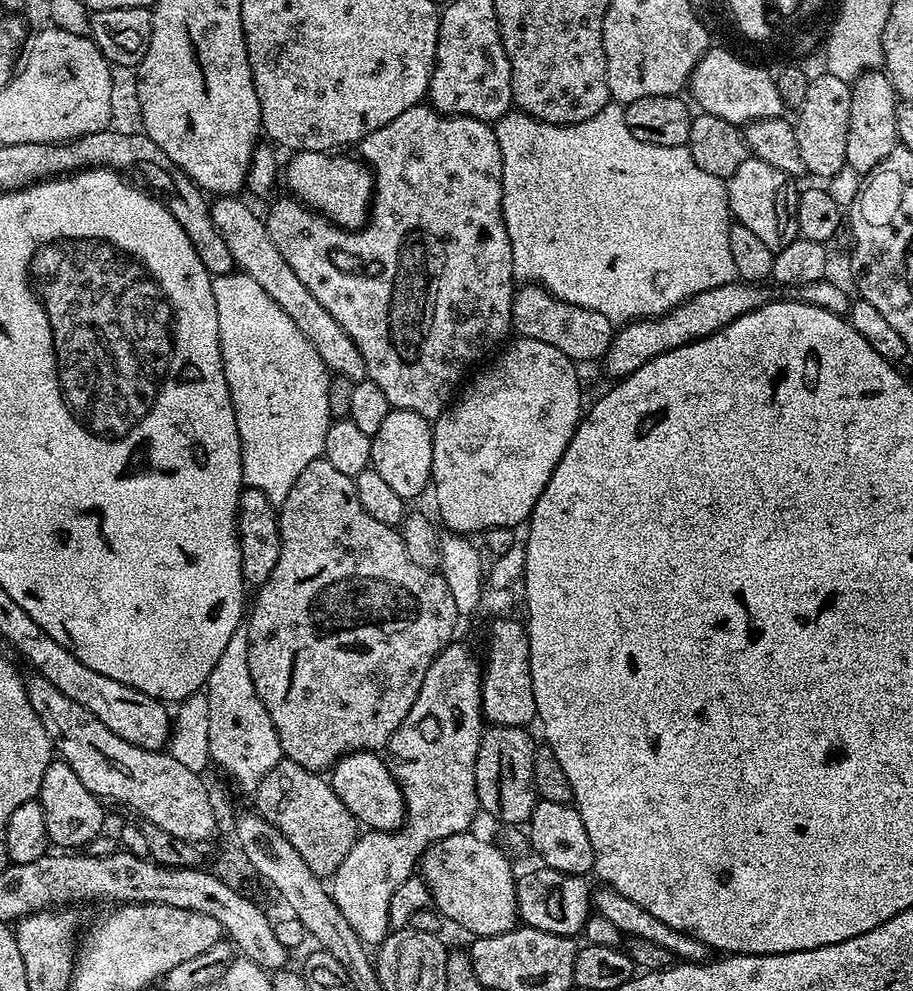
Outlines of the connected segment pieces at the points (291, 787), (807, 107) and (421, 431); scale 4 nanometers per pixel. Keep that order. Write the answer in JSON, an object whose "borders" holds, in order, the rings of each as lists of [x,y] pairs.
{"borders":[[[[280,759],[270,770],[270,774],[266,774],[266,778],[260,780],[254,799],[256,799],[255,811],[268,819],[286,838],[286,842],[290,842],[290,846],[294,846],[294,850],[302,854],[306,866],[310,866],[310,870],[314,870],[316,876],[331,877],[332,873],[338,870],[338,866],[342,866],[342,860],[350,854],[352,847],[356,845],[358,821],[350,814],[350,810],[346,810],[338,794],[334,794],[331,783],[321,773],[306,770],[298,766],[298,762]]],[[[821,71],[821,76],[813,75],[806,86],[806,102],[798,110],[800,117],[795,117],[796,141],[798,154],[804,163],[805,173],[813,172],[816,176],[829,178],[838,174],[847,165],[846,134],[850,126],[850,98],[852,84],[849,81]]],[[[393,408],[386,414],[386,419],[378,430],[378,434],[372,437],[372,462],[371,467],[382,474],[382,479],[391,486],[394,494],[398,494],[406,502],[412,502],[415,496],[420,496],[424,491],[429,491],[432,484],[432,459],[434,458],[434,446],[432,445],[432,424],[426,418],[422,418],[416,412],[405,408]]]]}

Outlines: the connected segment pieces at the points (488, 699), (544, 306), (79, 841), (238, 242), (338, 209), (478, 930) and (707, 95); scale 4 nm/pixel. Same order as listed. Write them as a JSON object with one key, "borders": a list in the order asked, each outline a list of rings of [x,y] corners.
{"borders":[[[[496,620],[492,624],[492,633],[488,636],[488,664],[486,660],[486,667],[482,672],[482,691],[484,694],[484,719],[492,726],[514,726],[515,728],[523,728],[531,725],[537,719],[536,703],[534,702],[534,682],[530,674],[530,646],[528,645],[528,630],[523,623],[520,624],[516,620]]],[[[539,286],[520,287],[515,289],[512,298],[512,328],[517,337],[550,342],[550,346],[558,346],[558,350],[562,350],[562,354],[574,362],[599,361],[608,351],[608,343],[614,335],[614,325],[606,318],[606,314],[598,314],[598,310],[580,308],[577,304],[558,300]]],[[[53,759],[52,764],[46,766],[46,774],[42,774],[38,799],[42,806],[42,814],[46,814],[46,834],[55,847],[56,844],[60,847],[57,849],[83,849],[105,831],[102,806],[104,804],[101,798],[86,790],[86,786],[82,786],[82,778],[78,778],[78,774],[74,774],[72,765],[63,759]]],[[[222,196],[213,199],[210,207],[212,221],[222,234],[232,254],[235,267],[243,275],[254,278],[254,282],[258,282],[258,286],[262,286],[262,290],[266,290],[290,314],[290,318],[294,318],[294,322],[302,330],[302,334],[306,334],[314,350],[318,350],[329,373],[353,381],[365,379],[368,371],[358,346],[348,337],[346,330],[342,330],[342,326],[330,314],[330,310],[326,310],[326,306],[322,306],[322,302],[318,302],[318,298],[314,298],[314,294],[310,294],[310,290],[306,290],[306,286],[298,282],[298,274],[294,274],[286,258],[278,254],[278,246],[274,246],[270,238],[267,223],[261,217],[259,220],[255,210],[247,208],[236,196]]],[[[297,152],[288,164],[288,184],[292,187],[291,195],[301,204],[307,204],[314,212],[327,216],[333,224],[345,230],[355,230],[368,223],[372,201],[374,199],[374,176],[367,164],[355,155],[333,154],[332,152]]],[[[471,831],[455,833],[425,850],[422,875],[432,892],[432,901],[441,917],[449,916],[473,937],[510,932],[518,924],[516,876],[499,847],[472,835]]],[[[709,47],[704,57],[694,66],[690,77],[690,92],[691,88],[691,99],[700,103],[701,113],[717,116],[737,126],[762,118],[784,116],[786,112],[782,94],[778,94],[778,86],[774,86],[771,71],[767,67],[747,64],[724,48]]]]}

